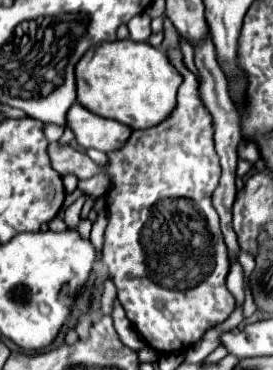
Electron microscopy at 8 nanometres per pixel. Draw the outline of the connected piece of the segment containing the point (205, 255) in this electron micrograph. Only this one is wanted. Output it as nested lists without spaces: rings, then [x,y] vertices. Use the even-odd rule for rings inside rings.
[[[169,48],[165,54],[167,54],[169,62],[183,74],[183,84],[179,86],[179,92],[177,92],[177,106],[175,106],[175,112],[171,112],[171,116],[167,116],[167,120],[163,120],[163,124],[157,124],[155,128],[147,128],[147,130],[133,130],[131,136],[129,136],[129,140],[127,140],[127,146],[119,148],[119,152],[109,152],[109,154],[107,154],[107,156],[109,156],[109,162],[107,162],[105,168],[97,166],[87,154],[77,152],[77,150],[73,150],[71,146],[59,146],[57,142],[49,144],[49,156],[51,156],[53,168],[55,168],[61,176],[65,176],[65,174],[75,174],[79,180],[91,178],[93,174],[101,174],[101,172],[109,176],[111,186],[109,186],[107,198],[105,198],[105,202],[107,202],[107,212],[109,212],[109,214],[107,214],[107,216],[109,216],[109,224],[107,224],[107,228],[105,228],[105,246],[103,246],[103,258],[101,258],[101,260],[103,260],[105,266],[109,268],[109,274],[111,274],[111,278],[113,278],[113,282],[115,282],[115,286],[117,286],[117,298],[119,298],[119,302],[123,304],[129,322],[131,322],[131,324],[135,326],[135,330],[143,336],[143,340],[145,340],[147,346],[151,346],[151,348],[157,350],[157,352],[185,352],[185,350],[191,348],[195,342],[199,342],[201,336],[203,336],[209,328],[213,328],[213,326],[217,326],[217,324],[221,324],[221,322],[225,322],[225,320],[229,318],[229,314],[235,310],[235,298],[233,298],[233,294],[231,294],[231,292],[227,290],[227,286],[225,286],[225,276],[227,276],[227,272],[229,272],[229,250],[227,250],[227,246],[225,246],[225,242],[223,242],[223,234],[221,234],[221,228],[219,228],[219,216],[217,216],[215,208],[211,206],[211,194],[213,194],[213,190],[217,188],[219,176],[221,176],[219,156],[217,156],[215,146],[213,146],[213,120],[211,120],[211,114],[207,112],[205,104],[201,102],[199,78],[187,68],[187,64],[183,62],[183,54],[181,54],[179,50],[175,50],[175,48]]]

